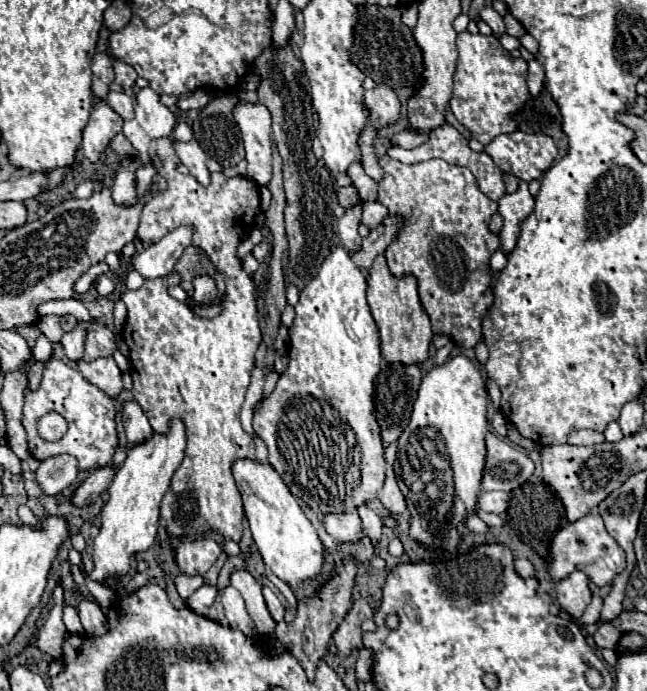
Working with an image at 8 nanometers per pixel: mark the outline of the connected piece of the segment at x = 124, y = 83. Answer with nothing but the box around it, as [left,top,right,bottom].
[113,61,137,91]

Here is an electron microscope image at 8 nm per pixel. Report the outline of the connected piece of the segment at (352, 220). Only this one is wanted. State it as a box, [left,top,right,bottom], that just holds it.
[337,203,363,251]

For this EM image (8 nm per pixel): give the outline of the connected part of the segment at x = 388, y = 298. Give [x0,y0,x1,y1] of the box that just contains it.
[367,257,433,365]

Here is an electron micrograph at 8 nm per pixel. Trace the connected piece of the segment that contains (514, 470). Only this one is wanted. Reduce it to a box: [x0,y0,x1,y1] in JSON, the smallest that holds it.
[481,433,533,491]

